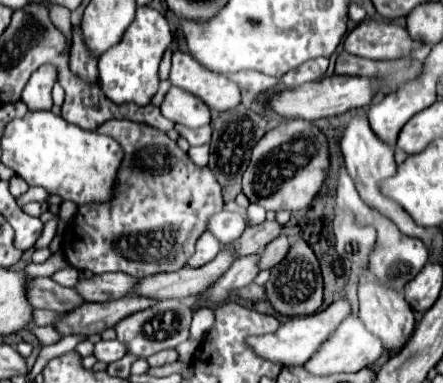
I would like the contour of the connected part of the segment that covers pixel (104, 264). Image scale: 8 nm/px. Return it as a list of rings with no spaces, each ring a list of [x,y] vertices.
[[[105,121],[97,133],[113,137],[123,149],[123,161],[117,171],[117,191],[105,203],[79,205],[71,221],[71,249],[63,249],[67,261],[77,271],[93,271],[95,275],[107,271],[123,271],[133,277],[149,277],[155,273],[167,273],[167,261],[187,263],[193,255],[195,241],[207,229],[209,215],[223,209],[223,195],[217,179],[209,167],[197,167],[187,153],[183,153],[175,141],[163,131],[139,125],[133,121]]]

